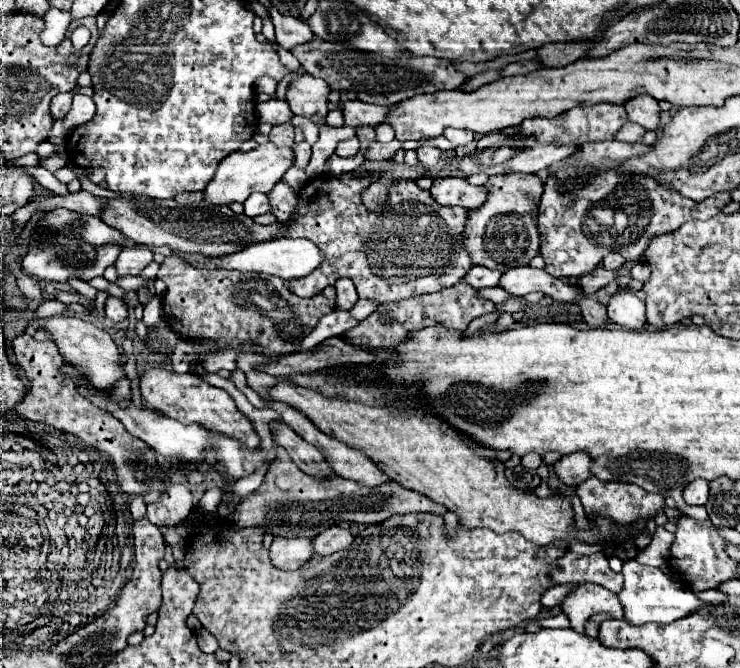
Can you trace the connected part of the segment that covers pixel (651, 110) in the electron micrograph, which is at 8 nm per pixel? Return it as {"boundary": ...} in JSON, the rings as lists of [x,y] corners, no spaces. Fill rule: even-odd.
{"boundary":[[[635,96],[625,102],[625,110],[631,122],[641,124],[645,130],[657,130],[659,126],[659,106],[653,96]]]}

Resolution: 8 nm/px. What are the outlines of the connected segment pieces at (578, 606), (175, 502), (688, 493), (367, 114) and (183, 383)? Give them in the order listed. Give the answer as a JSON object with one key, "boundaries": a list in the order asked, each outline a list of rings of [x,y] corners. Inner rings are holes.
{"boundaries":[[[[599,584],[575,586],[563,600],[561,608],[571,620],[571,628],[579,634],[585,634],[584,624],[593,614],[609,614],[615,620],[625,620],[619,596]]],[[[181,482],[169,484],[167,492],[157,502],[147,504],[147,516],[155,526],[175,526],[183,522],[193,510],[193,496]]],[[[693,480],[685,490],[683,490],[683,500],[687,504],[699,504],[705,506],[709,498],[709,482],[707,480]]],[[[341,98],[341,108],[345,114],[345,126],[371,126],[377,128],[379,124],[385,122],[385,116],[389,116],[391,106],[377,106],[377,104],[367,104],[361,100],[349,100]]],[[[147,368],[139,378],[139,392],[151,408],[163,412],[173,420],[179,420],[183,424],[201,424],[203,428],[209,428],[213,432],[239,438],[247,448],[259,448],[259,436],[255,434],[251,420],[237,410],[233,398],[225,390],[213,388],[197,374],[177,374],[165,368]]]]}

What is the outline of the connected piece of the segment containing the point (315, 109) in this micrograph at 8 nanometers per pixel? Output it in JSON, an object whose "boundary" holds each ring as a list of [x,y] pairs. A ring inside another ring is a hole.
{"boundary":[[[311,74],[295,78],[286,93],[286,101],[293,114],[321,122],[327,116],[329,84]]]}

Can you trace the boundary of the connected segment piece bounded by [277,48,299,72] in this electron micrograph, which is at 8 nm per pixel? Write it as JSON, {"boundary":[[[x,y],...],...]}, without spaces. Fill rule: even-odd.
{"boundary":[[[277,48],[277,54],[279,54],[281,62],[283,62],[291,72],[297,72],[297,70],[299,70],[299,62],[297,62],[297,58],[295,58],[289,50],[285,50],[285,48]]]}

